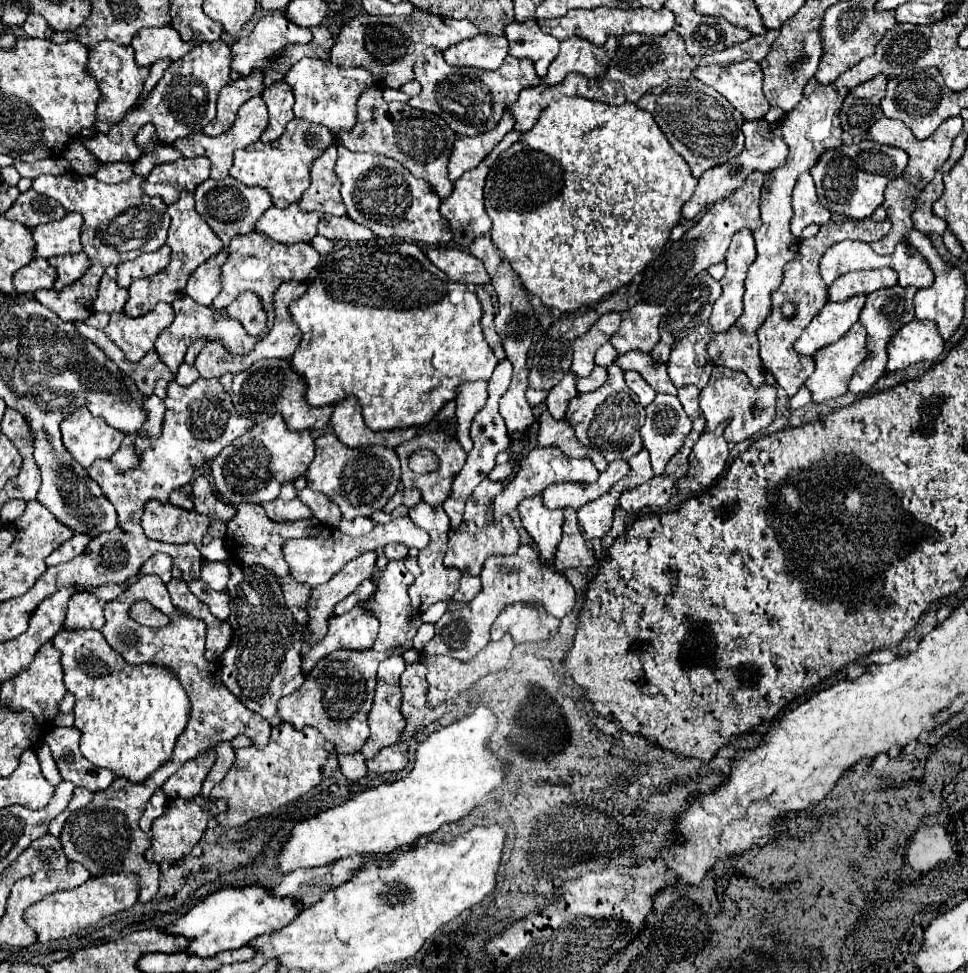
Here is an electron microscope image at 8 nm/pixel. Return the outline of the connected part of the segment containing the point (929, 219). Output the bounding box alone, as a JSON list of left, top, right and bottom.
[912,187,946,233]

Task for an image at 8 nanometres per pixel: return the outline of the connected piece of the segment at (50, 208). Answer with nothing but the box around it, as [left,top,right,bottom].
[2,189,68,229]

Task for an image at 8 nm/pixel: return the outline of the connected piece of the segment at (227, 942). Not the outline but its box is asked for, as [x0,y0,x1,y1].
[164,887,300,957]

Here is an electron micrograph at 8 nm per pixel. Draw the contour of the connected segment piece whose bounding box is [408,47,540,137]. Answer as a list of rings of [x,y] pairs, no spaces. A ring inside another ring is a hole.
[[[428,47],[416,59],[414,75],[416,81],[422,85],[422,91],[420,95],[412,97],[408,105],[440,115],[458,135],[470,137],[492,129],[500,121],[506,103],[512,105],[522,89],[540,85],[540,77],[536,75],[530,59],[508,55],[502,67],[496,71],[484,71],[476,67],[452,67],[444,61],[442,53],[436,47]]]

